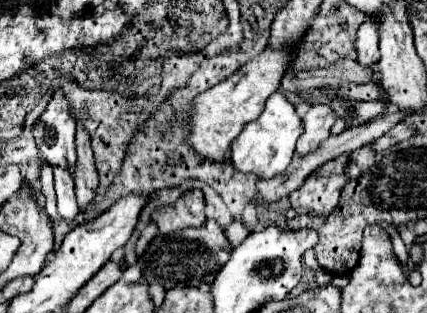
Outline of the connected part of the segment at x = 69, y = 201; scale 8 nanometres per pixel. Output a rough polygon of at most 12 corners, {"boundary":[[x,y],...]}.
{"boundary":[[54,166],[58,214],[76,218],[74,178],[66,168]]}

